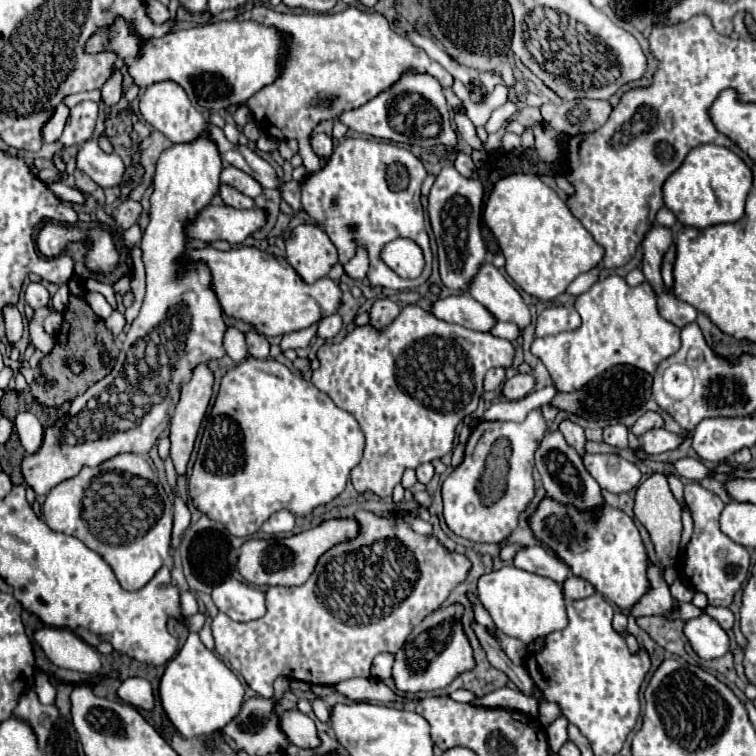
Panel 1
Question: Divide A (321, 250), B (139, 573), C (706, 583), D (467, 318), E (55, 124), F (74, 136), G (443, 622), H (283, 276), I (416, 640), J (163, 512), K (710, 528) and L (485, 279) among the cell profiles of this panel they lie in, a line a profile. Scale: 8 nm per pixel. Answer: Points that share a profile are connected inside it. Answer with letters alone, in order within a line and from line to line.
A
B J
C K
D
E
F
G I
H
L

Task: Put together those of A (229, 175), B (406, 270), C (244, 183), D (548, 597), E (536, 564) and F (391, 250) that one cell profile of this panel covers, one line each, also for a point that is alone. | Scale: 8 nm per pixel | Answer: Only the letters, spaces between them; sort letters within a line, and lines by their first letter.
A C
B F
D
E

